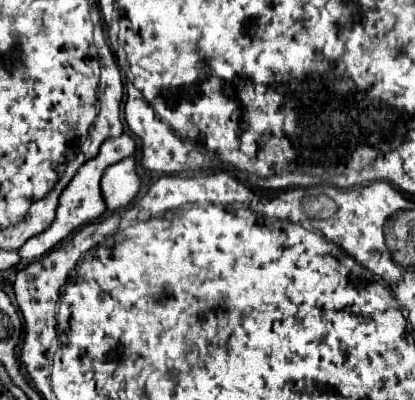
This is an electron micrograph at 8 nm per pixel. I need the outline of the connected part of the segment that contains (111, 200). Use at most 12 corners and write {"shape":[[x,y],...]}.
{"shape":[[136,159],[110,165],[100,181],[108,211],[128,207],[140,189]]}

